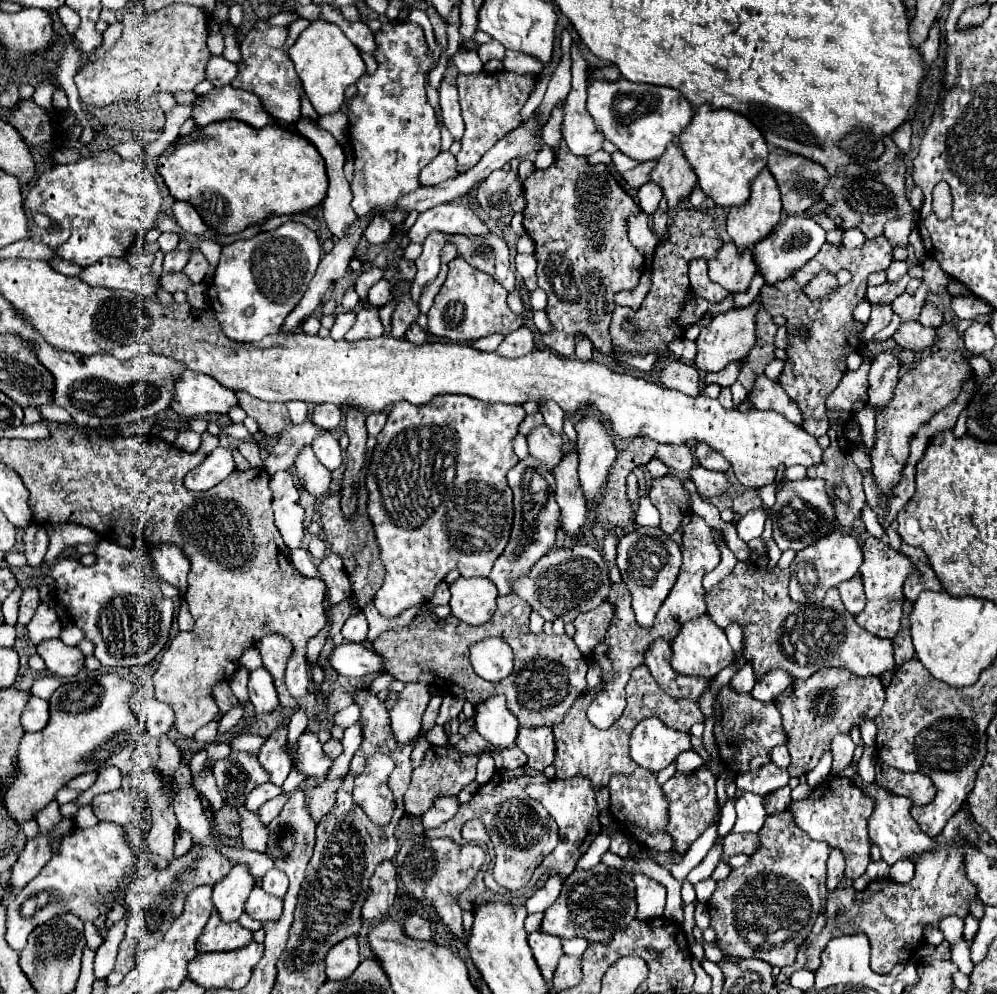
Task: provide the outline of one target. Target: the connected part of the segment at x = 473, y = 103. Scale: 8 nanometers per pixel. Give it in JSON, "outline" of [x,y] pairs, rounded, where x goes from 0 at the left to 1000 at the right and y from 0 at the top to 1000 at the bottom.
{"outline":[[[480,72],[480,74],[460,74],[460,105],[466,121],[466,135],[462,139],[462,153],[458,155],[458,171],[470,171],[480,163],[480,157],[488,153],[501,139],[517,131],[523,125],[523,109],[535,91],[535,78],[517,72]]]}

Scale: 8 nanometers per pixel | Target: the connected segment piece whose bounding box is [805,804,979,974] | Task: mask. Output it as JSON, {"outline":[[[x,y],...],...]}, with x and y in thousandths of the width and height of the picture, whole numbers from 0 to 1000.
{"outline":[[[968,809],[936,845],[942,853],[938,853],[938,857],[928,857],[918,865],[918,881],[912,889],[903,889],[895,884],[878,885],[864,897],[858,893],[840,893],[831,899],[827,909],[831,926],[809,956],[809,976],[821,974],[821,960],[834,944],[866,938],[874,948],[874,974],[882,980],[892,980],[900,968],[914,964],[920,952],[926,950],[924,936],[930,930],[940,932],[944,924],[954,920],[964,924],[970,922],[970,913],[974,911],[974,905],[980,903],[980,895],[966,877],[966,857],[970,847],[982,847],[972,809]]]}

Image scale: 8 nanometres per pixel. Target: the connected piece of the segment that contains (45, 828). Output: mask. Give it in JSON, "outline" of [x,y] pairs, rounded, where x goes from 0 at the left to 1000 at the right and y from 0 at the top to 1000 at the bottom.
{"outline":[[[53,805],[51,809],[47,809],[47,813],[43,813],[43,817],[39,817],[39,821],[35,821],[37,829],[39,829],[39,835],[45,839],[49,837],[59,825],[61,825],[61,819],[59,819],[59,811],[57,807]]]}

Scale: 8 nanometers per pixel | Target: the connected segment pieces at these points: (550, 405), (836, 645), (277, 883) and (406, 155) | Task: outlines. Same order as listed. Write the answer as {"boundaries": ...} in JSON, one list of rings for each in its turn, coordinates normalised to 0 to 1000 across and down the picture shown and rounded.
{"boundaries":[[[[545,404],[543,406],[543,416],[547,421],[547,427],[555,433],[565,437],[565,423],[567,423],[567,414],[557,406],[557,404]]],[[[753,559],[747,567],[739,565],[737,575],[709,598],[709,618],[719,630],[727,632],[731,626],[745,630],[747,662],[755,664],[759,682],[775,672],[785,672],[797,684],[811,682],[825,670],[850,672],[860,680],[886,680],[898,672],[894,644],[880,642],[860,630],[858,620],[846,612],[840,592],[834,592],[823,606],[801,608],[791,602],[789,588],[791,573],[771,575],[767,563]]],[[[274,873],[274,875],[270,875],[262,883],[262,893],[268,899],[274,899],[278,903],[284,903],[288,899],[288,881],[284,881],[284,877],[280,877],[278,873]]],[[[388,22],[380,32],[376,32],[378,38],[378,54],[376,60],[380,62],[380,68],[372,76],[364,76],[358,82],[358,97],[352,101],[350,111],[350,137],[352,145],[356,151],[356,173],[354,173],[354,211],[360,219],[370,217],[378,213],[380,217],[388,219],[394,227],[404,225],[408,219],[408,213],[400,213],[398,201],[408,197],[408,193],[416,193],[422,183],[420,183],[420,173],[436,161],[436,157],[442,151],[442,135],[440,135],[440,125],[436,119],[434,109],[428,103],[426,97],[426,74],[430,68],[436,66],[434,58],[430,56],[430,48],[424,36],[422,26],[414,22]]]]}

